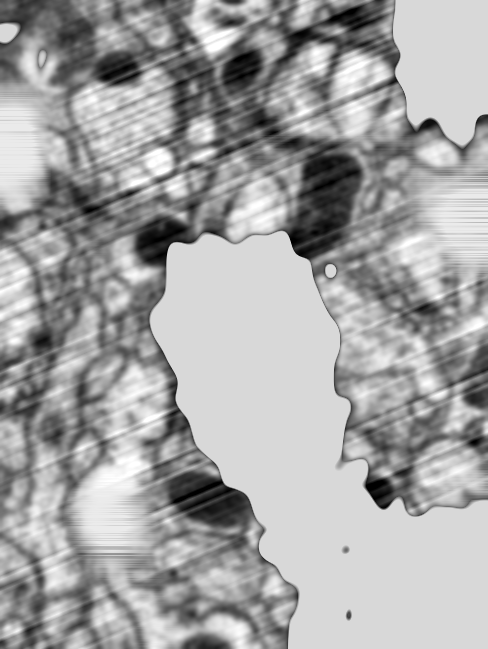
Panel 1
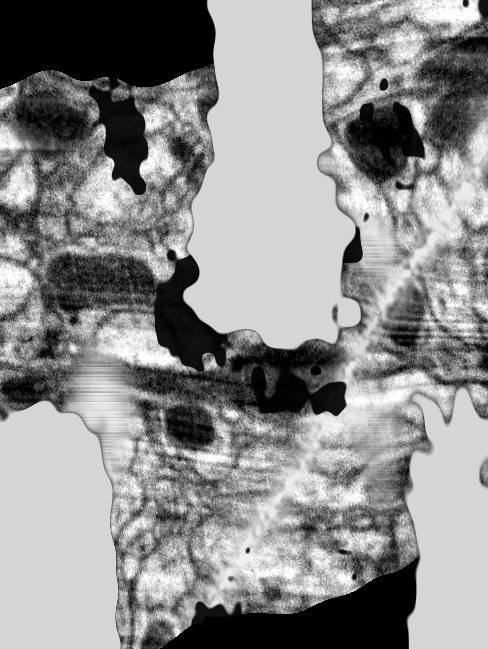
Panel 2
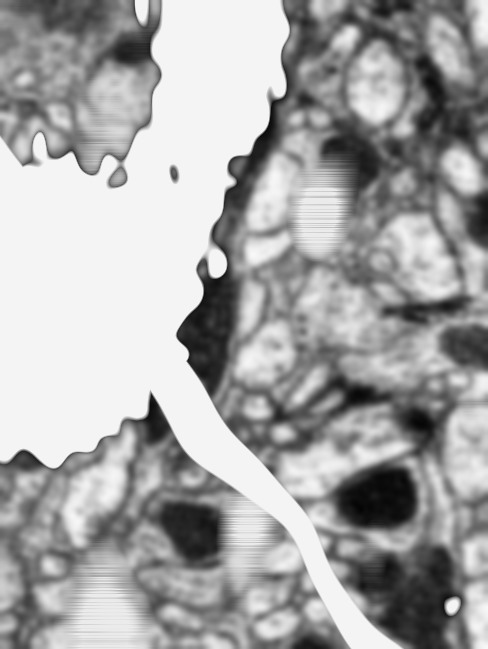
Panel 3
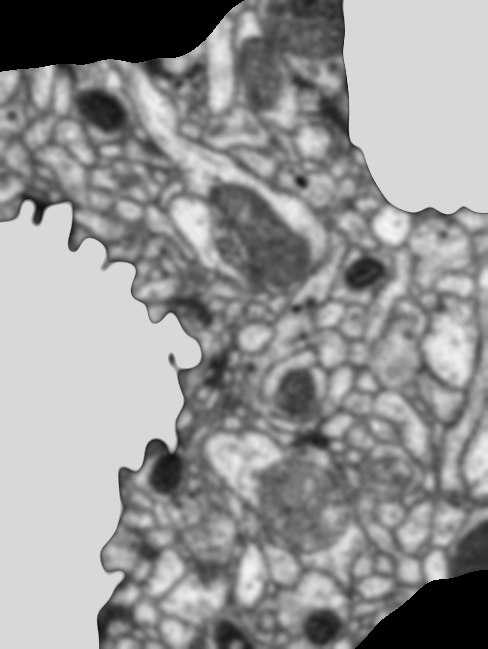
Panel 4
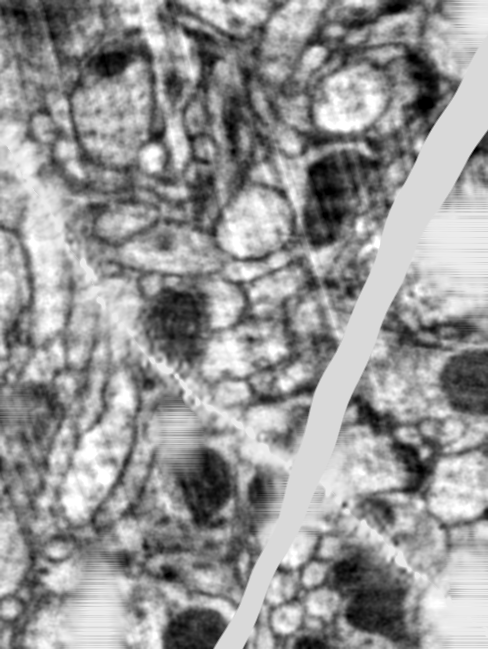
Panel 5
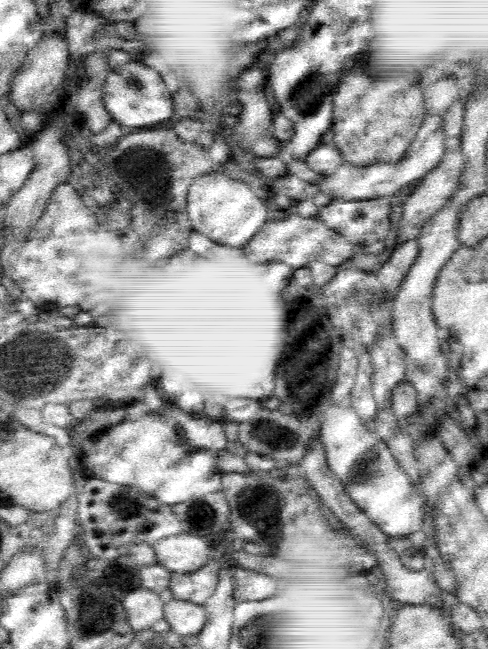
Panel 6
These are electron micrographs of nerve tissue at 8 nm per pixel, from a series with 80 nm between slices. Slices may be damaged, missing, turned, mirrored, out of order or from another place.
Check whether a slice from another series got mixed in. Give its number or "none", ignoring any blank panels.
4

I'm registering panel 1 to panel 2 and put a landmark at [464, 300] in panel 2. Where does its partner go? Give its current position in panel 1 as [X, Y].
[204, 572]

